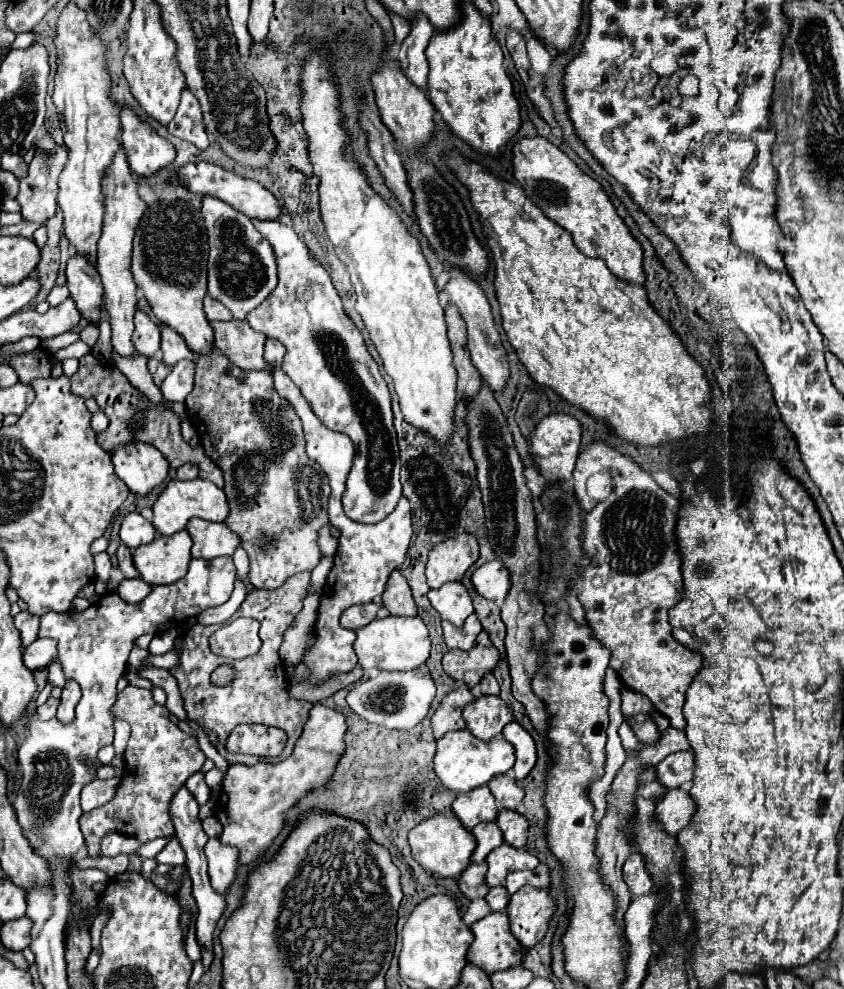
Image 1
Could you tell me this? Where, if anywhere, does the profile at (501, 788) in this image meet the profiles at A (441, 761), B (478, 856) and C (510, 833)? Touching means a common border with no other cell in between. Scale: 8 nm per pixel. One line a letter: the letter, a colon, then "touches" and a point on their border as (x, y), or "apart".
A: touches (496, 775)
B: apart
C: touches (509, 809)

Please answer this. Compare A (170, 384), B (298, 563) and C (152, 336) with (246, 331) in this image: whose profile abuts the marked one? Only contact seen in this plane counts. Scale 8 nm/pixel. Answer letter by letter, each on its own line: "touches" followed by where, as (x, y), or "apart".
A: apart
B: touches (237, 365)
C: apart

